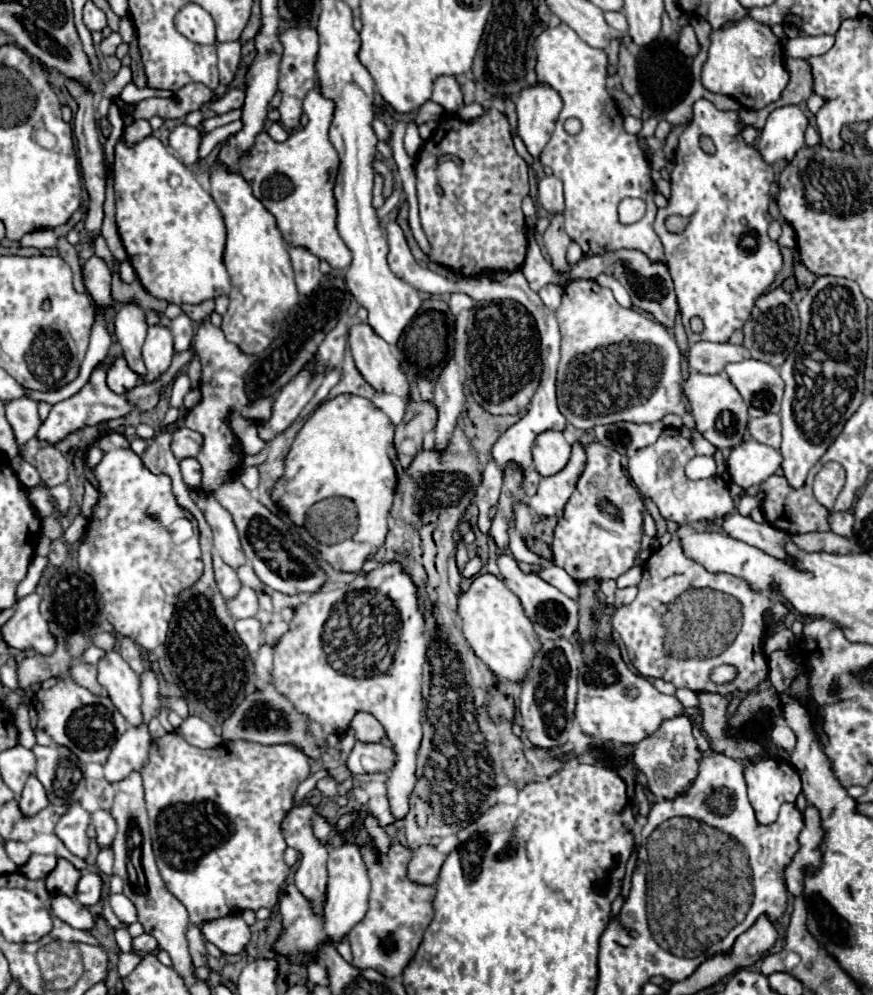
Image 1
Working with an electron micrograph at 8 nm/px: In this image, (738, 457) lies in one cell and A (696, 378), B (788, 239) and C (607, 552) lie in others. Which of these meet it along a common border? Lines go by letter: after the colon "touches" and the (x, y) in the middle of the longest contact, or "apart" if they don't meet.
A: touches (737, 444)
B: apart
C: apart

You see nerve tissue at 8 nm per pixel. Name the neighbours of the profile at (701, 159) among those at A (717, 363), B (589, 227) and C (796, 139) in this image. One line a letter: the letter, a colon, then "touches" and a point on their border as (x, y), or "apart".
A: touches (708, 341)
B: touches (658, 235)
C: touches (761, 156)

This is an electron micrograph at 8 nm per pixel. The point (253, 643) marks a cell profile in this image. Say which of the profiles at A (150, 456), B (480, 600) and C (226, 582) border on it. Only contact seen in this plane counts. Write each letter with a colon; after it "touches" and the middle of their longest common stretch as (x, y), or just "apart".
A: touches (240, 639)
B: apart
C: apart

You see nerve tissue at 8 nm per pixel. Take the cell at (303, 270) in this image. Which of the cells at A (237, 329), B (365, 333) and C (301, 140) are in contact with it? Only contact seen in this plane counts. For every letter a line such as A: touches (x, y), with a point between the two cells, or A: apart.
A: touches (293, 271)
B: apart
C: touches (306, 248)

